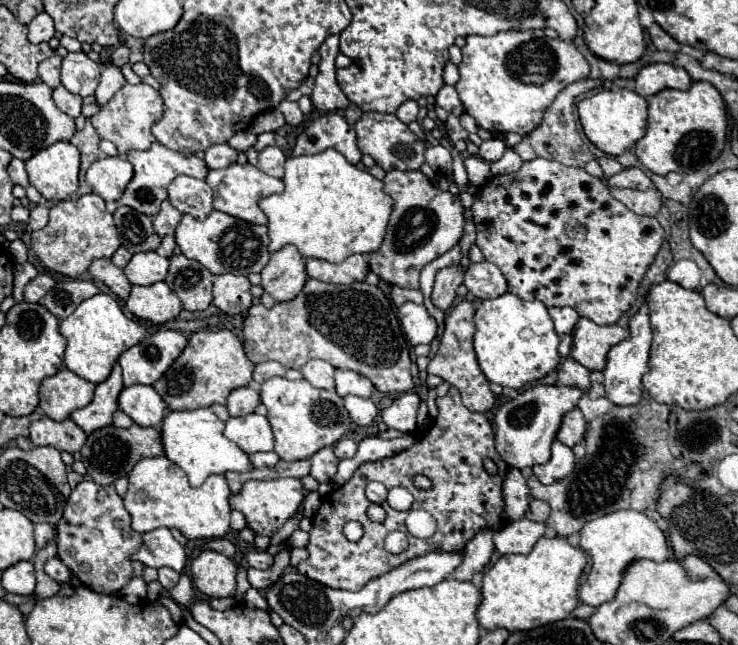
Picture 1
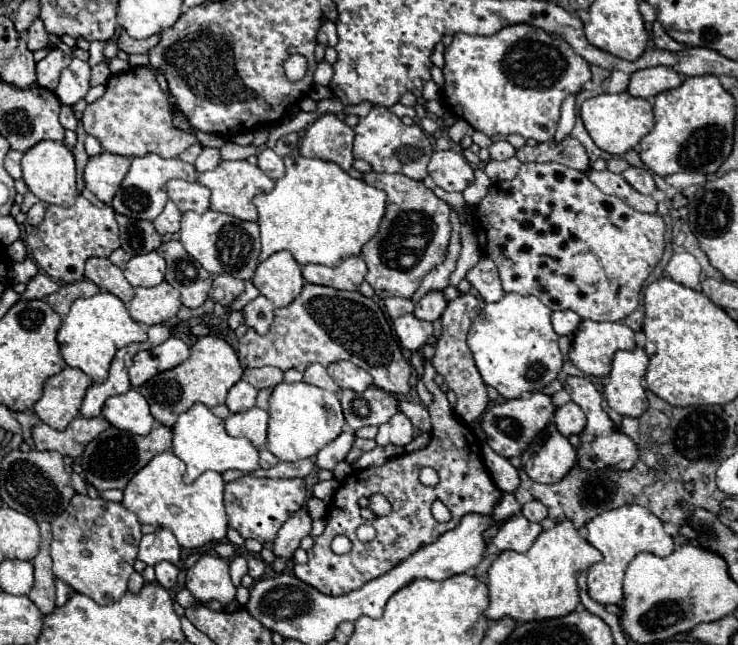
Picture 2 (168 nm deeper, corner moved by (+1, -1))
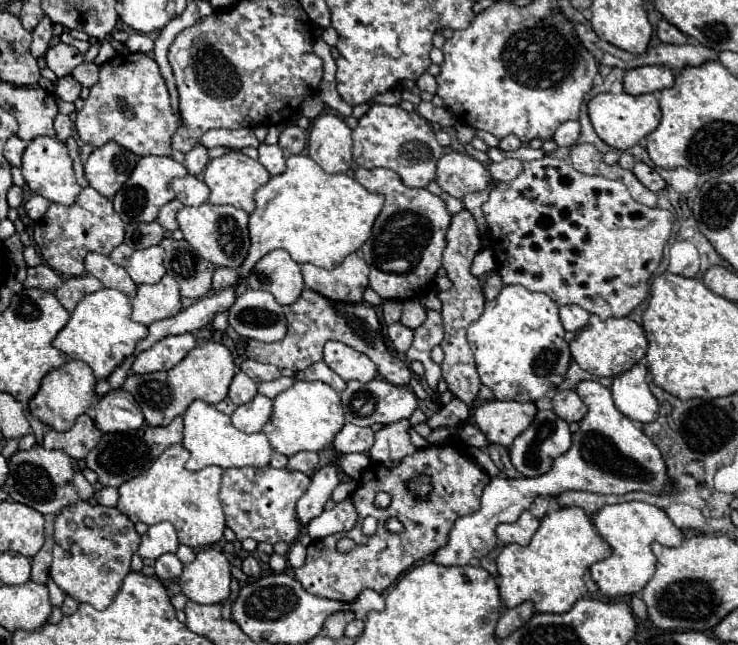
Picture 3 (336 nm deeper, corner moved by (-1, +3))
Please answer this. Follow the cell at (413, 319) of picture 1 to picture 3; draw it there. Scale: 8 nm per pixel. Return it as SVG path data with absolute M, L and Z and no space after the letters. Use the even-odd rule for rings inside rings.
M393 323L391 327L389 327L389 337L391 337L391 341L393 341L393 345L395 345L395 349L399 351L399 353L405 353L409 347L411 347L411 341L413 341L413 329L411 327L405 327L403 323Z

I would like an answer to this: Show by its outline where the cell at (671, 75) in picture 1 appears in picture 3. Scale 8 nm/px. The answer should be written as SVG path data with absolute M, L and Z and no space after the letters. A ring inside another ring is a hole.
M645 65L625 73L625 91L629 95L643 95L667 89L675 83L675 75L667 65Z

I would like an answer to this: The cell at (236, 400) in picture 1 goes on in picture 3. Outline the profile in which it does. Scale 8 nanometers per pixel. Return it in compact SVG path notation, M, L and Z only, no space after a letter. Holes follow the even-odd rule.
M239 371L233 381L231 381L231 387L229 387L229 399L235 403L235 405L243 405L243 403L249 403L253 401L253 397L257 395L257 383L247 377L243 371Z

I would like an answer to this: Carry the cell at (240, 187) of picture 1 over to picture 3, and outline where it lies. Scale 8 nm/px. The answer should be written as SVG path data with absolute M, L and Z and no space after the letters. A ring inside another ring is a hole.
M231 151L231 153L225 153L223 157L217 157L217 159L209 161L209 165L207 165L207 169L205 169L203 175L205 175L207 187L211 189L209 201L213 205L233 205L233 207L243 209L247 213L251 213L255 209L253 193L271 179L271 175L267 173L267 169L259 161L249 159L241 151Z

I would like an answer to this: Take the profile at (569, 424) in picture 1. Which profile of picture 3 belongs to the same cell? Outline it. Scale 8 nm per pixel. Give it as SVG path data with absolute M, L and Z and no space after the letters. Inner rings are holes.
M557 391L553 397L553 413L567 423L579 423L587 415L587 407L575 391Z

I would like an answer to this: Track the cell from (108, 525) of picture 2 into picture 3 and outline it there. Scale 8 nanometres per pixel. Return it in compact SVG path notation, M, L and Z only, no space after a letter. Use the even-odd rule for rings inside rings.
M79 499L57 515L51 579L63 593L75 597L79 603L105 609L131 571L131 557L139 549L139 543L141 535L135 531L133 521L117 507L91 505Z

